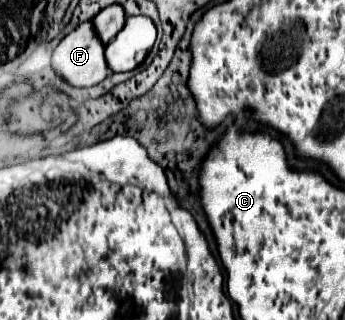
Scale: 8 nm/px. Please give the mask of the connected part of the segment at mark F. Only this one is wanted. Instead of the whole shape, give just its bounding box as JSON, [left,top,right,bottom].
[51,22,109,88]

